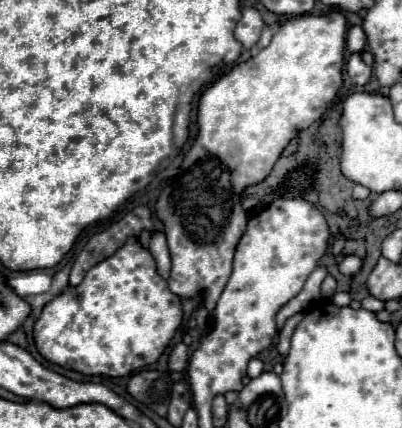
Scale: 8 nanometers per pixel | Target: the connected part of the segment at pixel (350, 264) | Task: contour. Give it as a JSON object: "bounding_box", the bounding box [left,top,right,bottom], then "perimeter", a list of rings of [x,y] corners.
{"bounding_box":[340,254,362,274],"perimeter":[[[346,254],[340,262],[340,272],[342,274],[356,274],[362,268],[362,260],[356,254]]]}

